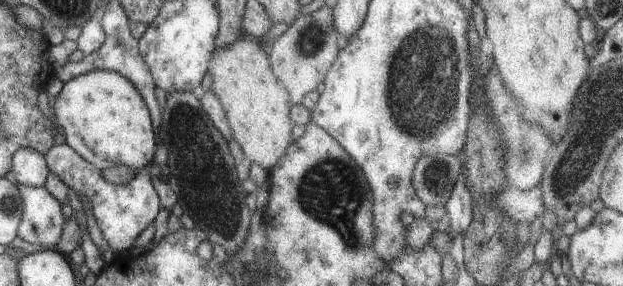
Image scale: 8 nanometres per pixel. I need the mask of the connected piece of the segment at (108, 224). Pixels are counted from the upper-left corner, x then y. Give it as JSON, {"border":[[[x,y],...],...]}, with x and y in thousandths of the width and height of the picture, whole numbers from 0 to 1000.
{"border":[[[108,500],[98,507],[87,503],[75,538],[71,538],[79,601],[95,615],[95,629],[116,661],[127,699],[133,706],[140,696],[148,720],[152,769],[180,878],[188,892],[199,874],[210,867],[220,825],[238,797],[252,762],[258,710],[252,664],[246,643],[246,608],[255,608],[249,594],[249,573],[234,580],[222,594],[220,615],[207,643],[189,647],[175,643],[162,608],[164,594],[151,573],[140,566],[136,552],[127,545]]]}

